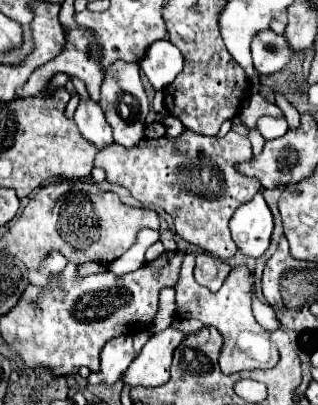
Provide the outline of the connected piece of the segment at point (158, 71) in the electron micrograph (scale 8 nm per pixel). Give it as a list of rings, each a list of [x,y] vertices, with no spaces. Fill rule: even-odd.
[[[161,39],[161,41],[155,41],[147,49],[147,53],[139,61],[139,65],[141,65],[143,73],[147,75],[149,83],[157,91],[163,91],[181,73],[181,69],[183,69],[183,55],[171,41]]]

